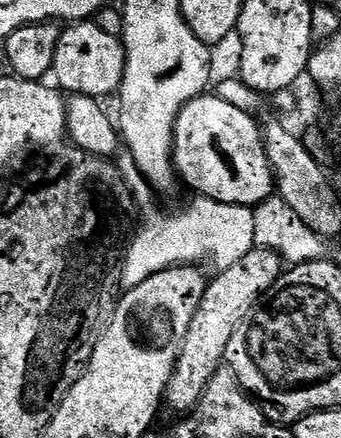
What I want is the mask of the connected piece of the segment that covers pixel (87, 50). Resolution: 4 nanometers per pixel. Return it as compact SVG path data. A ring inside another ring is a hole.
M92 20L87 22L73 22L65 25L60 31L58 52L54 52L51 77L54 79L55 85L69 95L85 94L91 98L107 99L107 94L115 95L119 91L122 80L124 79L123 41L114 36L106 36L106 32L102 32L102 28L98 28L95 21Z

